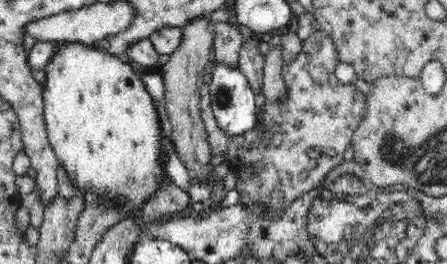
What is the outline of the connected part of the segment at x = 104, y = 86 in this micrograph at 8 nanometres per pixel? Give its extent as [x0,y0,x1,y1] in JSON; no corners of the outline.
[42,42,167,215]

